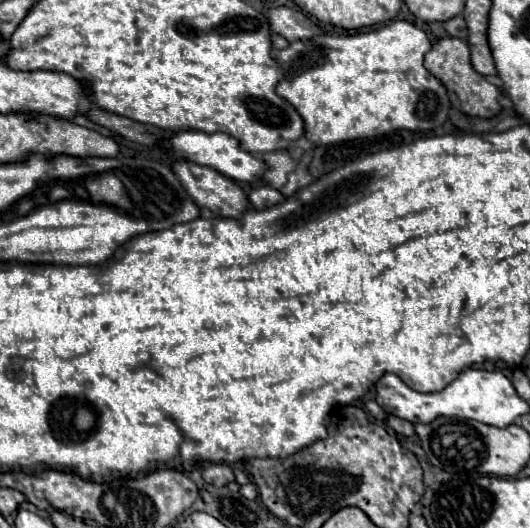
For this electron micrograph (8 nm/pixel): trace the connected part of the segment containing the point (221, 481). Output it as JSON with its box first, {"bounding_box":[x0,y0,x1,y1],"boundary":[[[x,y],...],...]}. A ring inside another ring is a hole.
{"bounding_box":[202,463,234,487],"boundary":[[[212,463],[212,465],[208,465],[204,469],[202,477],[204,477],[206,483],[212,483],[216,487],[222,487],[222,485],[228,485],[230,481],[234,481],[234,473],[232,473],[232,469],[226,463]]]}

